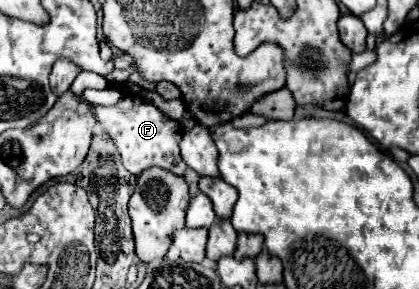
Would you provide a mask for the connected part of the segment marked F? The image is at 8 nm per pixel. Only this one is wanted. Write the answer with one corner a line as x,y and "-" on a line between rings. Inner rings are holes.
122,97
114,105
94,105
92,107
100,129
110,135
116,145
122,165
132,173
140,175
148,167
162,167
176,175
184,175
186,163
180,157
178,143
182,139
182,125
168,115
164,115
156,105
144,101
142,97

